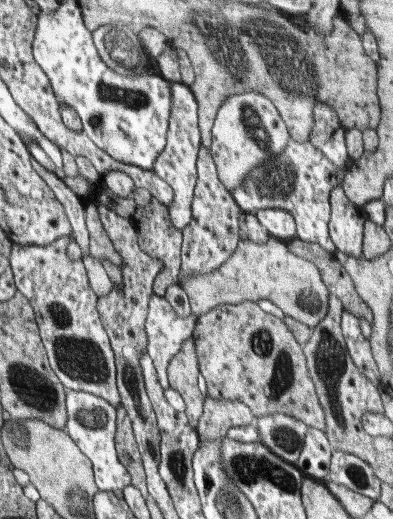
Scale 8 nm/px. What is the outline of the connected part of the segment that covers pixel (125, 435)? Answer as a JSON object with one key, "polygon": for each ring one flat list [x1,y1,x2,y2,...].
{"polygon":[[123,405,116,409,117,432,115,432,115,449,121,465,131,474,131,483,146,499,149,496,146,486,146,474,142,463,141,453,132,431,132,422]]}

